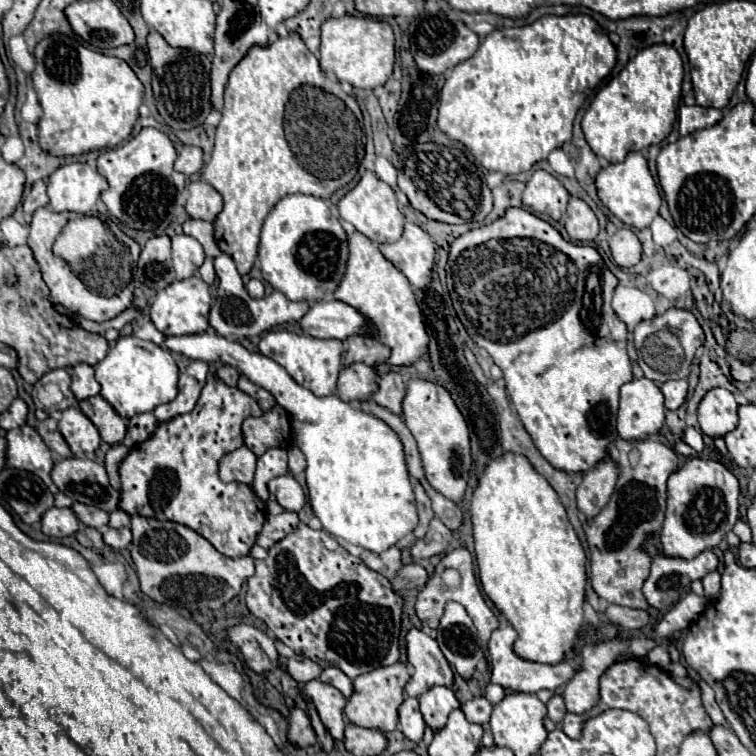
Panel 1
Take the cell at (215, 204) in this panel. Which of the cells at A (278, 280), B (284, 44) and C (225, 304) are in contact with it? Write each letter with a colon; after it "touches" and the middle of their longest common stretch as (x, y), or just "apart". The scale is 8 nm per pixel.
A: apart
B: touches (217, 191)
C: apart

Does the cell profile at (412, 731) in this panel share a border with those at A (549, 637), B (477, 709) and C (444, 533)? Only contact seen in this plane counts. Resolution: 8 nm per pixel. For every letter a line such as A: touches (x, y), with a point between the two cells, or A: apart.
A: apart
B: apart
C: apart

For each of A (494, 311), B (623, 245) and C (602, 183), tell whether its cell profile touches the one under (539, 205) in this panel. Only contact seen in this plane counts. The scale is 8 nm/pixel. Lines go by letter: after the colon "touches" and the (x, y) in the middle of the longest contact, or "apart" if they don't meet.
A: touches (537, 214)
B: apart
C: apart

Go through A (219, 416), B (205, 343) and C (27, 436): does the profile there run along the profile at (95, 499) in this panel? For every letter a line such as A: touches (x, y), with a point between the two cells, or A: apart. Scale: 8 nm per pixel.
A: touches (119, 499)
B: apart
C: touches (51, 478)

